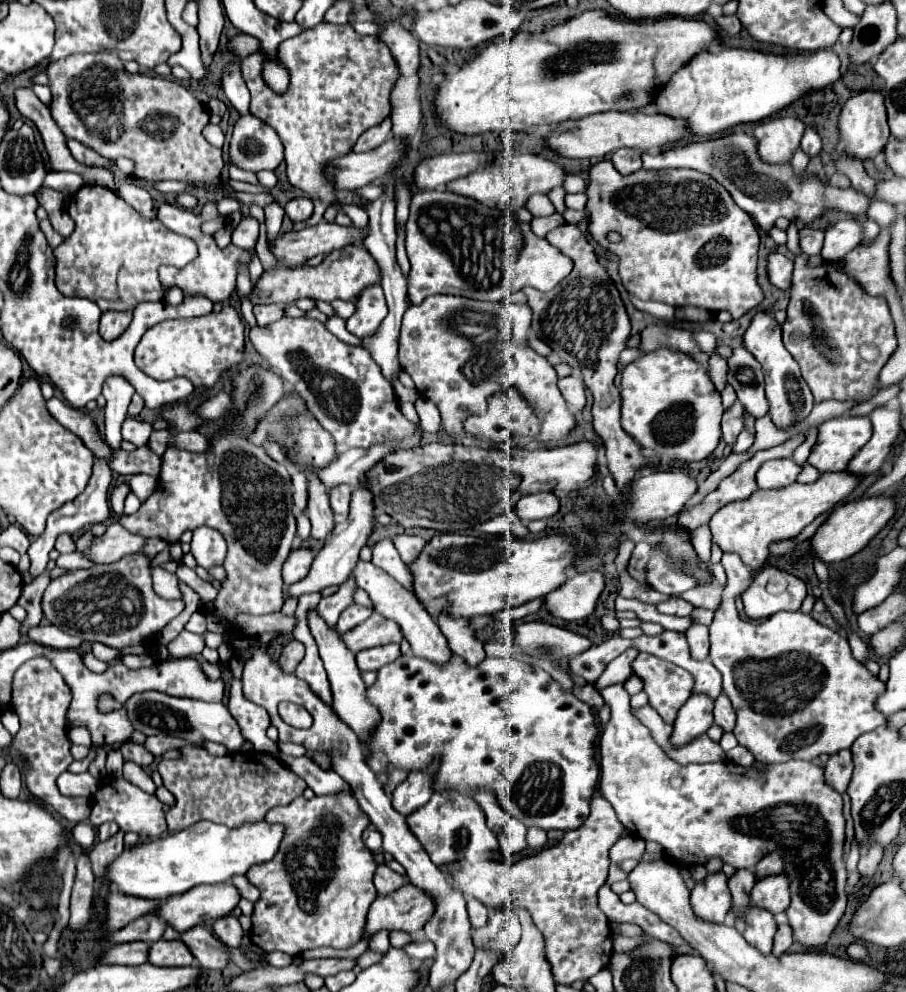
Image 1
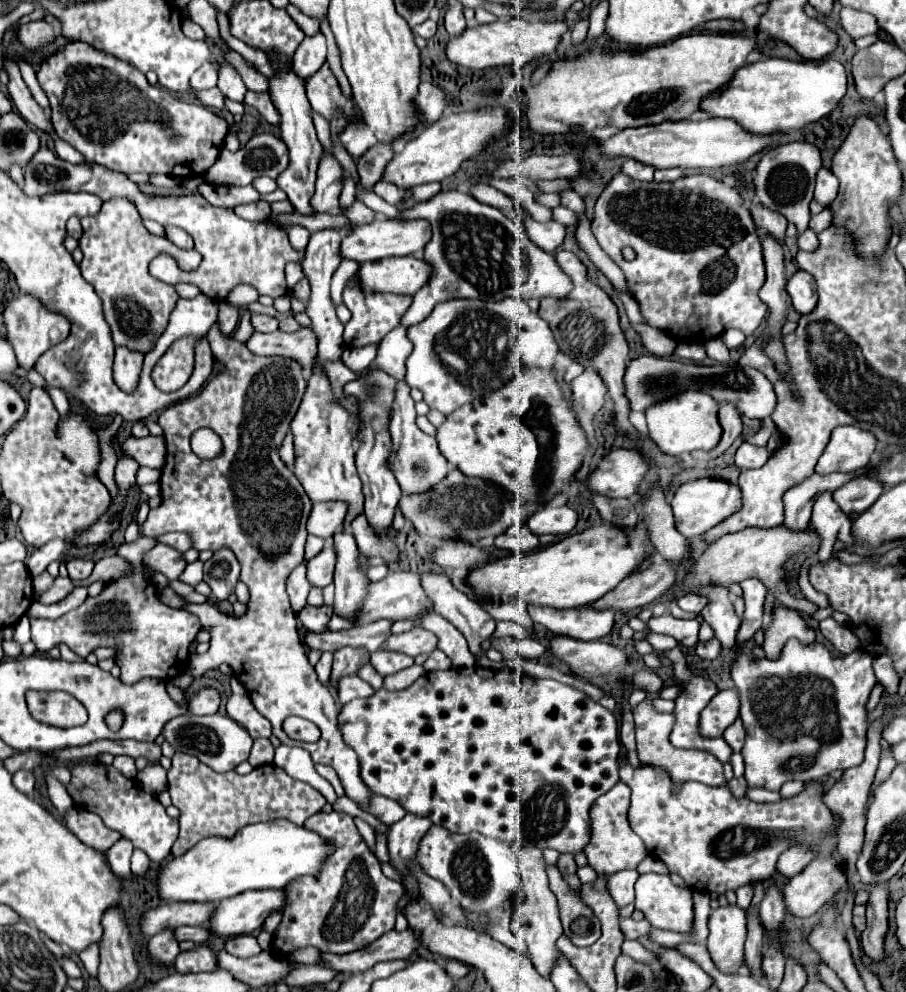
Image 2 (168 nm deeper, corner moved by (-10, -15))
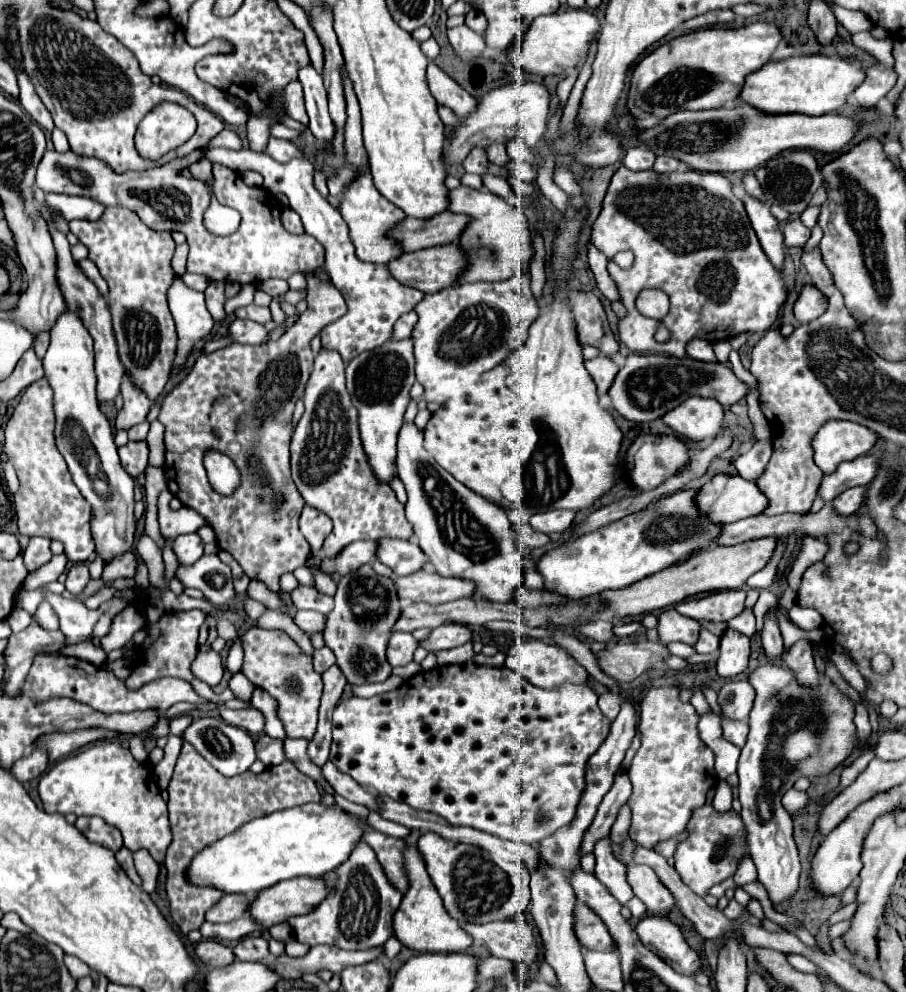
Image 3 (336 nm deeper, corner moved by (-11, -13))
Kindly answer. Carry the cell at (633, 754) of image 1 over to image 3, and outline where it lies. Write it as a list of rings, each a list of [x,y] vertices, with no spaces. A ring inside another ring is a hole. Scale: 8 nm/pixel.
[[[706,804],[694,812],[694,816],[688,824],[688,830],[692,830],[690,836],[686,840],[682,840],[676,848],[674,868],[694,894],[706,896],[714,884],[720,884],[722,880],[734,876],[736,864],[746,850],[744,822],[742,822],[740,814],[736,814],[734,810],[720,814],[712,806]]]

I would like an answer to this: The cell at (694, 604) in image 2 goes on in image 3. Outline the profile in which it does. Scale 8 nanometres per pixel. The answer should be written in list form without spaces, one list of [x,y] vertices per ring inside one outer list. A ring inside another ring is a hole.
[[[722,590],[718,594],[710,594],[700,600],[686,600],[676,604],[674,608],[688,618],[698,622],[728,622],[744,610],[744,590]]]

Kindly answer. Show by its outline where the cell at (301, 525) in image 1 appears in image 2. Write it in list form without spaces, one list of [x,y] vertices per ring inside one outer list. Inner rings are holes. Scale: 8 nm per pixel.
[[[303,560],[293,572],[291,572],[291,576],[287,578],[287,594],[289,594],[289,598],[291,598],[291,608],[293,608],[293,612],[295,612],[295,616],[299,616],[299,612],[301,612],[301,608],[303,606],[307,606],[307,594],[309,594],[309,590],[311,590],[311,584],[307,582],[307,578],[305,578],[305,564],[307,564],[307,560]]]

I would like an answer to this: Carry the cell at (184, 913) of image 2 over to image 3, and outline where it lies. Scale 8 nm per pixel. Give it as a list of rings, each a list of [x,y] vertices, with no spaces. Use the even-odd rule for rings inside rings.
[[[226,894],[208,914],[206,920],[208,922],[232,922],[244,914],[248,914],[248,908],[252,904],[252,900],[258,894],[252,896],[244,896],[244,894]]]

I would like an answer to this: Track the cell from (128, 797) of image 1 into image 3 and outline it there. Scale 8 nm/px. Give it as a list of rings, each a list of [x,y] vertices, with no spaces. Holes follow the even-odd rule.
[[[98,742],[56,762],[48,774],[40,778],[38,794],[48,814],[74,812],[76,816],[100,816],[122,832],[128,850],[136,852],[146,848],[158,864],[164,862],[164,854],[172,842],[166,802],[152,768],[146,766],[146,762],[136,762],[130,750],[120,742]]]

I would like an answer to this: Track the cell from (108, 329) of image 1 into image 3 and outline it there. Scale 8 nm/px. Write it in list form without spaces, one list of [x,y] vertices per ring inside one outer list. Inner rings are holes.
[[[130,376],[124,378],[120,390],[122,390],[124,404],[122,404],[120,412],[118,412],[118,418],[116,418],[114,428],[116,430],[128,430],[134,424],[140,424],[140,422],[146,420],[146,414],[148,414],[152,402],[132,384]]]

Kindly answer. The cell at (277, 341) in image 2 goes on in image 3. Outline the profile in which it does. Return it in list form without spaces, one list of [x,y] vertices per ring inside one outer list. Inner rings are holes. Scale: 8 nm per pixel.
[[[232,320],[228,326],[228,334],[232,342],[238,344],[264,344],[264,338],[268,330],[262,324],[256,324],[252,320]]]

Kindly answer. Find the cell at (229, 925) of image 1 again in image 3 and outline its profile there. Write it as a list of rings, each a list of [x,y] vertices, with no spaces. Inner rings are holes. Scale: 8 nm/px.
[[[248,936],[236,944],[234,954],[238,960],[264,961],[270,956],[268,940],[262,936]]]

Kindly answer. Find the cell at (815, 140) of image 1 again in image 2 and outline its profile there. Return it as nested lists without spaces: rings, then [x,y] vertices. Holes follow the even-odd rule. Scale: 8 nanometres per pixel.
[[[821,168],[817,172],[817,186],[815,186],[815,200],[821,204],[821,206],[829,206],[835,196],[837,196],[837,188],[839,188],[839,182],[835,178],[835,174],[831,174],[831,170],[827,168]]]

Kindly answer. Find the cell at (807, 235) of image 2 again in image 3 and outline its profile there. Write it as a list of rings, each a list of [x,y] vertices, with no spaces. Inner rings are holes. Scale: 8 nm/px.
[[[790,218],[788,222],[784,222],[782,232],[786,246],[804,246],[810,238],[810,230],[802,224],[800,218]]]

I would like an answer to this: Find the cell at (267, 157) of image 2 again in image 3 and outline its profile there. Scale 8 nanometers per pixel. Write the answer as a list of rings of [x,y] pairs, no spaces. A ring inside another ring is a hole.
[[[270,138],[266,154],[272,156],[276,162],[290,162],[292,158],[304,158],[304,152],[298,146],[280,138]]]

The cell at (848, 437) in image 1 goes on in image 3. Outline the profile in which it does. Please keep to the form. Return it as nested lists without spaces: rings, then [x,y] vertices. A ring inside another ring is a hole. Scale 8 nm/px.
[[[828,420],[812,438],[814,462],[824,474],[832,474],[840,462],[866,454],[876,438],[876,432],[856,422]]]

